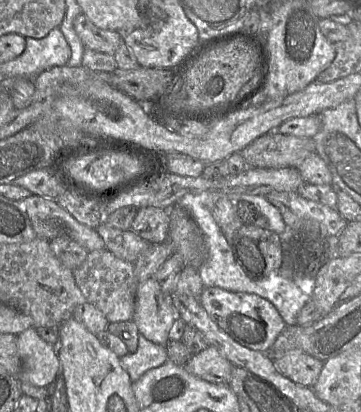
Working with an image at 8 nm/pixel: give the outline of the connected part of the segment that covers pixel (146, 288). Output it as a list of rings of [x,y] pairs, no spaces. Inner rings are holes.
[[[154,276],[138,284],[133,321],[140,334],[153,343],[165,346],[176,319],[170,295],[165,294]]]

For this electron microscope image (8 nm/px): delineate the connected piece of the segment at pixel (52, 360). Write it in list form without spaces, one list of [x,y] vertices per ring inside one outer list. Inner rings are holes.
[[[29,328],[17,335],[21,360],[20,380],[47,388],[60,376],[57,346],[41,339],[37,329]]]

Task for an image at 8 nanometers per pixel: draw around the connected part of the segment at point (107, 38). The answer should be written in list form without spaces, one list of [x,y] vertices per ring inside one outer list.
[[[83,13],[74,19],[74,29],[83,46],[97,52],[114,55],[123,41],[121,33],[97,27]]]

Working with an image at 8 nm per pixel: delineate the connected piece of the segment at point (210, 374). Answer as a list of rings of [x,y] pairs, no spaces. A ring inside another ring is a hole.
[[[208,345],[203,351],[193,354],[183,367],[203,380],[228,385],[233,365],[215,346]]]

